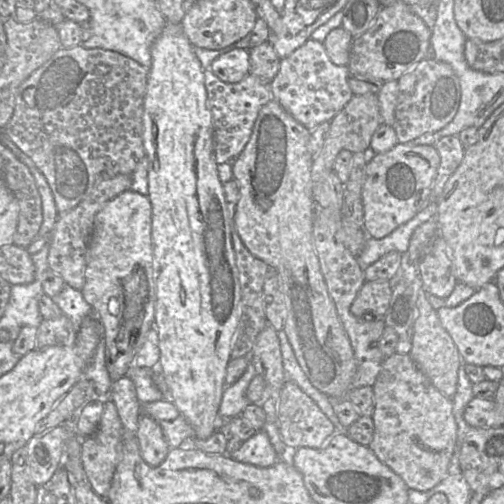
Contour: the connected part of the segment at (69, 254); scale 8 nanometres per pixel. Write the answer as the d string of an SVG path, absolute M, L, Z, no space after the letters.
M117 174L98 181L92 193L75 208L60 214L50 234L51 240L48 264L51 270L59 274L65 283L79 291L85 285L86 253L94 228L97 213L112 199L131 189L132 174Z

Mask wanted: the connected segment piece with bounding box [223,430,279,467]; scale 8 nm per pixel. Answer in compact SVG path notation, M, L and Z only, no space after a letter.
M263 430L261 431L257 431L251 438L249 438L248 440L244 441L241 445L241 447L234 452L233 454L223 454L223 455L229 455L230 457L232 457L234 460L242 462L242 463L246 463L246 464L251 464L257 467L271 467L272 465L274 465L278 460L278 456L277 453L274 449L274 447L272 446L269 437L267 435L266 432L264 432Z

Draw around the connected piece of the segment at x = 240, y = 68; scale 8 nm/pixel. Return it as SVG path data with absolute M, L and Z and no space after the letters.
M234 48L216 58L210 69L221 81L237 83L250 72L249 50Z

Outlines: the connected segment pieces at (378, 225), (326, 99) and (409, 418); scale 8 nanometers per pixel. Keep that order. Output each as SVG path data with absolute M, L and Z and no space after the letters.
M397 143L389 151L376 154L367 163L361 200L364 207L364 230L368 237L386 237L430 203L430 190L439 164L440 156L435 146L411 143Z
M309 39L280 60L278 73L270 82L272 98L276 100L299 123L312 131L324 122L330 122L352 99L354 93L348 84L348 67L337 66L331 62L323 43Z
M394 352L383 361L373 385L374 423L373 438L368 447L377 458L399 475L409 489L429 491L448 474L448 468L457 444L457 422L453 414L453 403L437 390L426 375L418 368L409 354Z

